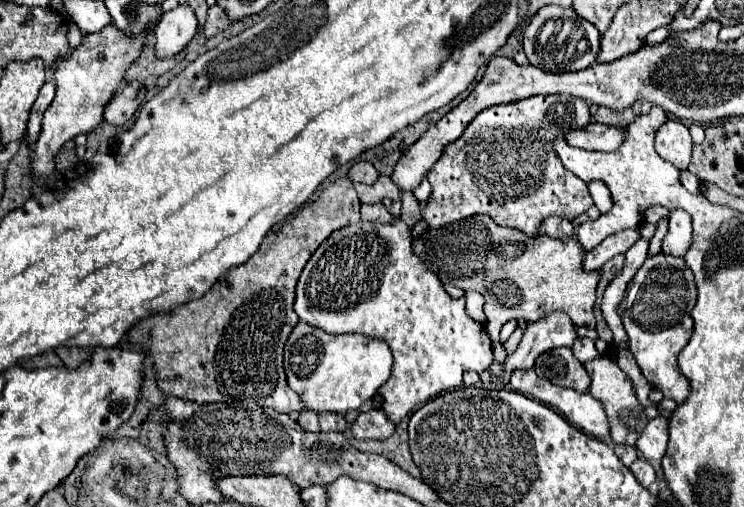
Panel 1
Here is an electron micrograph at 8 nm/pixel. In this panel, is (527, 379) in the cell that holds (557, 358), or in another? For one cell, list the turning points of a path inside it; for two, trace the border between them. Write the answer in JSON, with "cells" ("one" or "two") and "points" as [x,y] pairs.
{"cells":"two","points":[[533,369],[537,376],[549,380],[551,384],[570,388],[580,393],[588,391]]}

